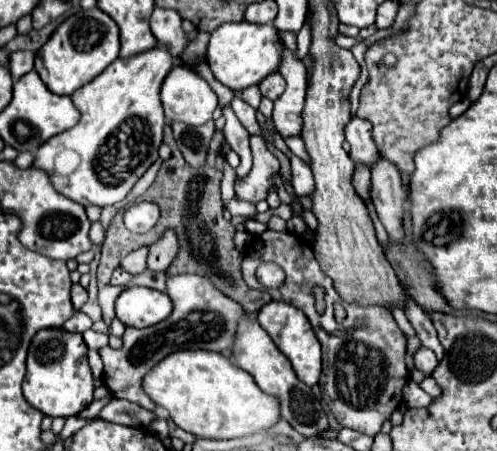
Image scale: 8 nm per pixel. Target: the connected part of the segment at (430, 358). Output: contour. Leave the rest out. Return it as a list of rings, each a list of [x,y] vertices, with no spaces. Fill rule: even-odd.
[[[419,346],[419,348],[415,350],[413,362],[415,362],[415,368],[419,368],[425,376],[429,376],[429,374],[435,370],[435,366],[437,366],[437,358],[435,358],[433,350],[429,350],[429,348],[425,348],[425,346]]]

